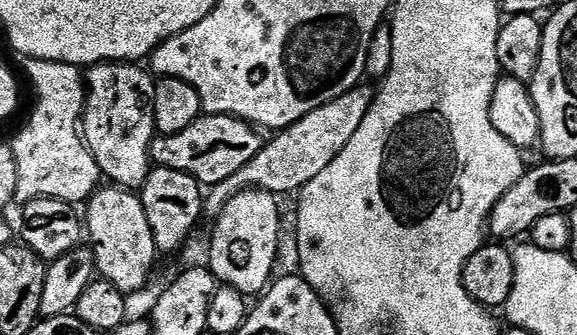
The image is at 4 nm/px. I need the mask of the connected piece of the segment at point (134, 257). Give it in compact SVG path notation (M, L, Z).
M119 187L97 188L88 198L86 208L86 237L90 242L92 257L96 260L97 274L109 281L125 295L136 293L148 281L152 264L158 260L154 235L146 223L146 211L133 190Z

